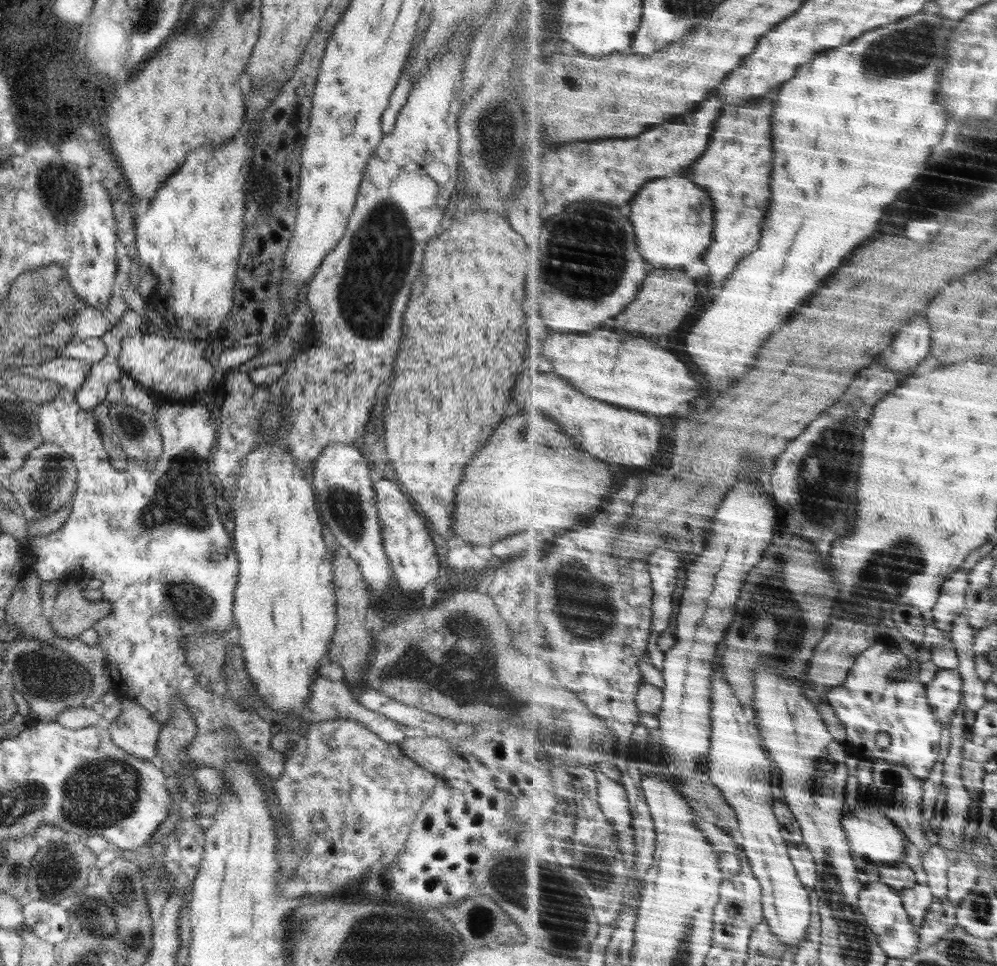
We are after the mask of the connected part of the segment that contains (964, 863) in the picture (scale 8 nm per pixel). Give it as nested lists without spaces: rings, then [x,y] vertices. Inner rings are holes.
[[[959,853],[959,861],[950,866],[950,898],[956,906],[962,904],[964,898],[968,898],[978,884],[981,870],[975,860]]]

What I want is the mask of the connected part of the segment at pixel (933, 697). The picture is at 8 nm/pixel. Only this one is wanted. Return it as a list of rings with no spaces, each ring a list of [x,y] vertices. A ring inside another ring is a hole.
[[[941,669],[930,684],[930,704],[940,722],[955,718],[966,694],[965,678],[959,669]]]

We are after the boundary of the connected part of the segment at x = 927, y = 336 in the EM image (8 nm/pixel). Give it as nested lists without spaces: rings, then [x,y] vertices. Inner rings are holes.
[[[916,318],[910,326],[901,329],[898,338],[880,354],[880,363],[886,363],[891,370],[912,372],[928,358],[932,346],[932,326],[926,318]]]

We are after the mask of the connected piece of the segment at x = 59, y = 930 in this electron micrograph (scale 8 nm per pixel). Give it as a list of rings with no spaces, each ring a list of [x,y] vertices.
[[[46,898],[34,900],[23,906],[24,923],[46,942],[66,942],[70,930],[69,910]]]

